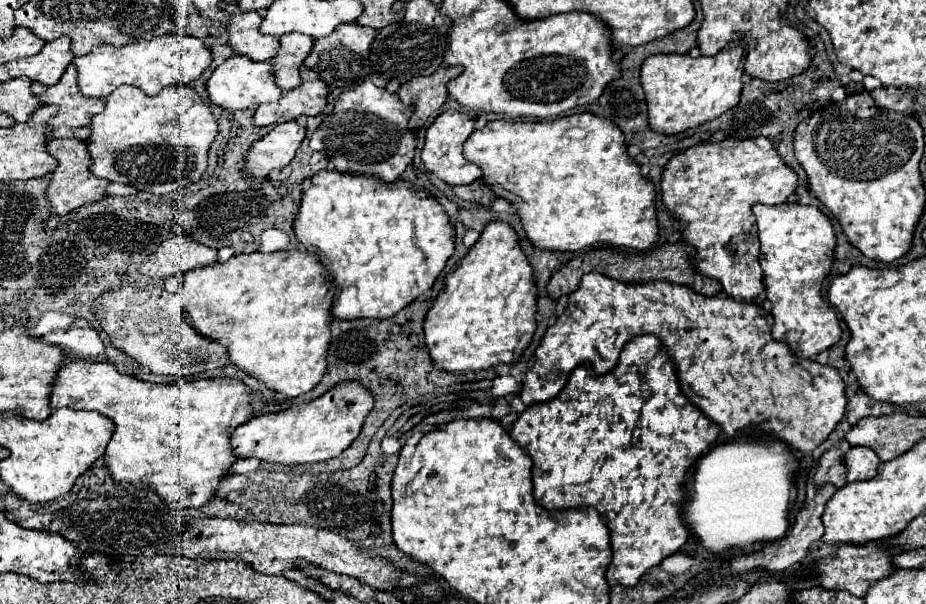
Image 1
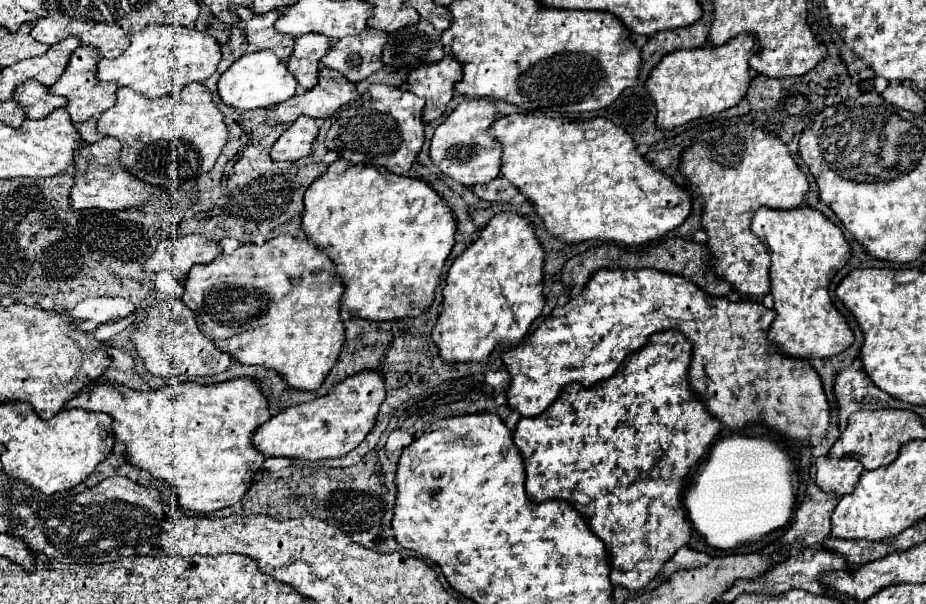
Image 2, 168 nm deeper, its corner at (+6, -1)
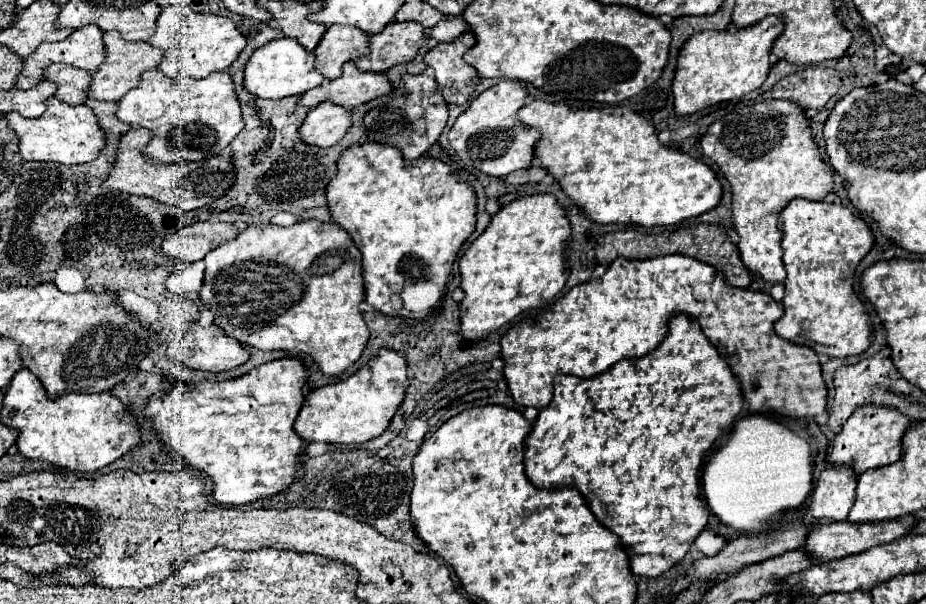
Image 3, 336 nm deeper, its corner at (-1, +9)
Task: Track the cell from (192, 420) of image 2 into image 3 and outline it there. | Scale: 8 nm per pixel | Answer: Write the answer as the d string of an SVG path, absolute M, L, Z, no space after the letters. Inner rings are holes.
M282 358L282 360L272 360L272 362L266 362L258 368L254 368L250 374L242 376L242 378L234 378L234 380L226 380L226 382L198 382L198 384L188 384L188 390L180 390L180 388L174 388L170 392L158 392L150 398L144 414L148 420L152 420L154 424L154 430L158 432L162 444L170 450L170 452L178 452L182 454L192 468L196 470L202 470L206 472L212 482L214 482L214 492L212 496L218 500L218 504L222 506L242 506L242 504L252 504L256 500L262 500L262 498L270 498L274 494L280 494L282 490L286 490L294 480L300 480L302 478L302 462L298 462L300 454L302 454L302 448L306 446L306 442L294 432L294 420L302 408L302 400L304 400L304 386L308 384L308 370L304 368L304 362L298 360L298 358Z

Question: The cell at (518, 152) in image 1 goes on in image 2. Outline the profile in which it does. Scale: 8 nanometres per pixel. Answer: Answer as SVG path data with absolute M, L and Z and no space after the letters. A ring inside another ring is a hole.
M515 113L497 118L491 124L489 134L497 138L503 148L499 176L509 180L523 196L529 198L535 214L543 220L545 230L565 244L577 244L583 240L607 240L625 246L647 244L677 228L691 210L689 194L659 170L653 170L637 154L633 138L607 118L569 120Z

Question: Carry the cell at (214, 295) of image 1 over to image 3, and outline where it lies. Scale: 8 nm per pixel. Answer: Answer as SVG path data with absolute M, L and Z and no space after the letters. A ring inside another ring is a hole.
M306 220L294 226L250 226L234 240L208 252L206 276L200 290L204 304L218 304L214 324L228 336L258 350L302 352L314 358L320 370L328 376L342 374L364 352L368 328L362 318L360 304L364 302L362 254L350 234L332 222Z

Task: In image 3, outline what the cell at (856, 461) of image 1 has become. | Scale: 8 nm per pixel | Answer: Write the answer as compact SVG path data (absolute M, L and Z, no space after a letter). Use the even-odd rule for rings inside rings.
M826 468L812 492L808 514L814 520L846 520L856 500L856 478L842 468Z

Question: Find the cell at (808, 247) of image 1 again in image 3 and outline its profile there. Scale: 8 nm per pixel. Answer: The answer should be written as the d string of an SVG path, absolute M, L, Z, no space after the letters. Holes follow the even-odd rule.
M794 198L778 216L780 220L780 226L782 226L782 234L784 234L784 240L782 240L782 248L784 248L784 268L788 272L786 276L786 294L782 298L782 304L784 304L784 316L774 324L774 330L778 332L778 336L790 340L792 344L802 344L802 346L810 346L814 348L814 352L818 354L826 354L830 358L848 358L848 356L856 356L856 354L862 354L870 348L872 340L870 340L870 324L868 324L868 312L864 308L864 302L858 298L856 290L854 290L854 270L856 266L860 264L860 260L872 250L874 246L874 234L870 230L870 226L848 206L842 206L842 204L828 204L828 202L812 202L812 200L806 200L806 198Z

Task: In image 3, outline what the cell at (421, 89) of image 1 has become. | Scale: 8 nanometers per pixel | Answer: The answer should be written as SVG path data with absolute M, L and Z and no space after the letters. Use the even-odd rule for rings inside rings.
M466 28L452 42L438 42L424 56L424 62L434 68L436 80L440 84L440 94L446 98L448 104L466 104L480 82L480 76L462 58L464 52L470 50L474 44L474 34Z

